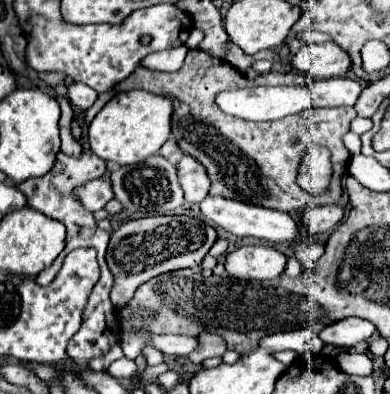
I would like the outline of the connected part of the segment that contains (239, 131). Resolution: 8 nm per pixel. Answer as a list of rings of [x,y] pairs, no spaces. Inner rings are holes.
[[[191,49],[187,53],[185,65],[175,73],[153,71],[147,67],[137,67],[121,85],[115,87],[117,93],[143,89],[155,95],[171,97],[185,107],[177,107],[177,119],[173,119],[171,133],[177,139],[177,145],[183,153],[195,157],[205,169],[211,179],[211,191],[221,197],[237,199],[249,205],[261,205],[277,211],[295,211],[305,209],[309,205],[323,205],[323,203],[337,203],[343,193],[341,179],[347,173],[349,151],[343,145],[343,133],[349,131],[351,119],[357,115],[353,109],[309,109],[301,111],[299,115],[285,117],[283,121],[245,121],[237,117],[223,115],[217,107],[215,97],[227,89],[241,89],[241,87],[255,87],[255,85],[309,85],[307,75],[303,73],[265,73],[257,75],[257,79],[243,77],[235,67],[229,67],[225,61],[211,57],[201,49]],[[307,143],[321,143],[331,149],[333,161],[333,179],[331,191],[323,197],[313,197],[297,187],[297,151],[305,151]]]

